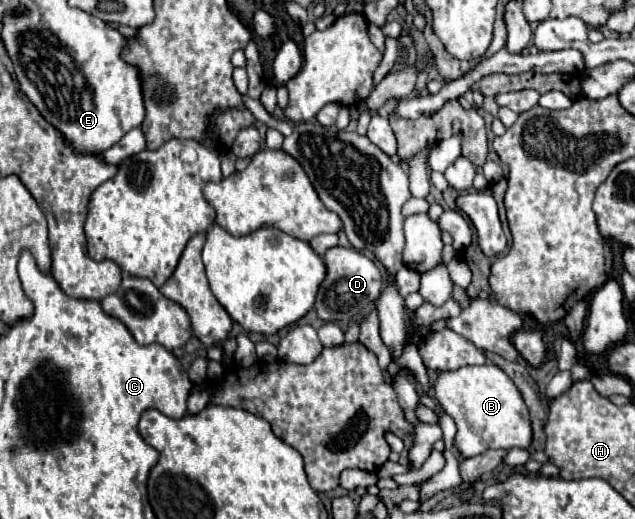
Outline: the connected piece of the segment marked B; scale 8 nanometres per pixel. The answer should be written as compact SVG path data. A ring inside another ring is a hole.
M493 363L465 367L441 373L433 385L435 397L445 413L455 421L455 447L463 457L475 457L487 449L529 449L533 441L529 409L509 379L509 375Z

